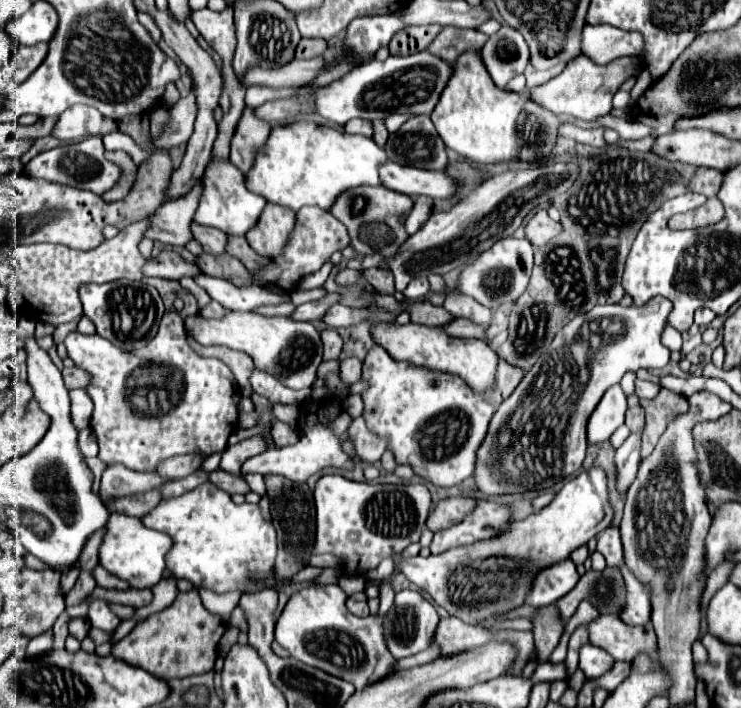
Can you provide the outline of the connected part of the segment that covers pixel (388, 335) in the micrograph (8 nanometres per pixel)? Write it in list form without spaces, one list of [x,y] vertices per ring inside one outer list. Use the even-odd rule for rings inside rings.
[[[379,323],[371,327],[371,335],[395,361],[407,361],[415,367],[431,367],[433,371],[443,371],[461,377],[477,395],[485,395],[487,389],[495,385],[497,353],[483,339],[455,339],[447,337],[437,327],[423,327],[415,323],[407,325],[387,325]]]

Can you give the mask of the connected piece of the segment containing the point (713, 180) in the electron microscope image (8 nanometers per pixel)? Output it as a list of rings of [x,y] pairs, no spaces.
[[[699,167],[687,187],[689,187],[689,191],[697,191],[697,193],[703,193],[707,197],[715,197],[723,177],[725,177],[725,173],[719,173],[717,169]]]

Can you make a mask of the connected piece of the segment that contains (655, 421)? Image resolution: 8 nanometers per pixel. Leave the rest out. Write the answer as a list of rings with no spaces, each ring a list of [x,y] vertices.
[[[661,389],[661,393],[655,399],[641,399],[641,405],[645,409],[645,419],[647,419],[647,427],[643,431],[643,441],[641,441],[641,455],[647,457],[647,453],[655,449],[667,423],[679,413],[687,411],[687,399],[669,389]]]

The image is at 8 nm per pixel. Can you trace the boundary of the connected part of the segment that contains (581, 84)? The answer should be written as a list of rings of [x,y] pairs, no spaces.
[[[579,55],[567,63],[563,73],[559,73],[557,77],[553,77],[543,85],[527,89],[527,93],[531,101],[547,107],[557,115],[571,115],[577,119],[595,121],[599,115],[605,115],[611,111],[611,99],[621,87],[621,83],[627,77],[635,77],[639,73],[641,73],[641,63],[637,61],[637,57],[621,57],[607,65],[597,65],[589,57]]]

